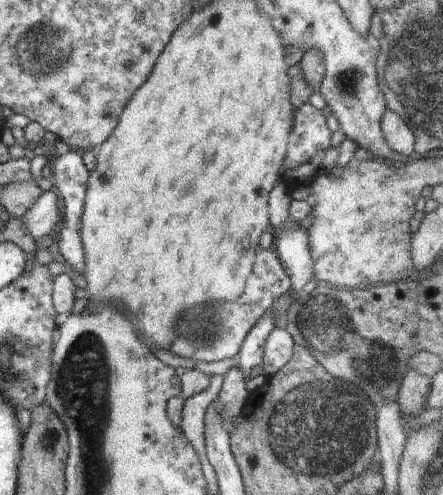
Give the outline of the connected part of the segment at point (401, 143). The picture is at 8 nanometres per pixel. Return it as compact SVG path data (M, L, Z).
M386 108L380 127L388 147L397 155L409 156L414 151L414 133L395 111Z

